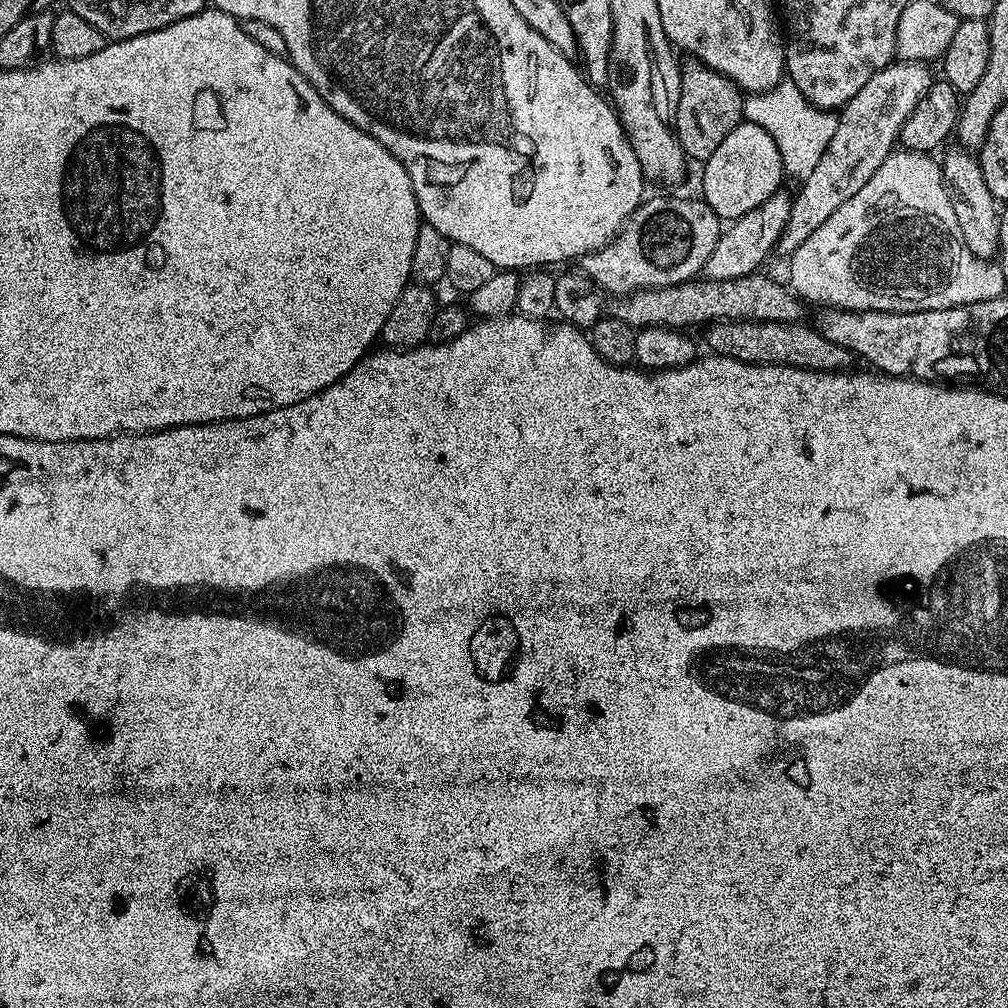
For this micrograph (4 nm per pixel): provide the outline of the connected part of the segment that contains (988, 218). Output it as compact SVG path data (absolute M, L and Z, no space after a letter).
M955 146L942 159L944 185L948 187L954 214L958 214L958 226L962 230L964 245L981 258L992 258L1000 247L1000 213L998 201L992 197L982 178L979 159L969 149Z

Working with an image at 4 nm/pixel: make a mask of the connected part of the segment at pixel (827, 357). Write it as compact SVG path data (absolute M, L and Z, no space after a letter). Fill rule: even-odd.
M716 322L707 329L708 344L717 356L729 356L747 364L785 364L795 368L809 368L815 372L842 372L853 367L850 350L830 342L811 323L797 322Z

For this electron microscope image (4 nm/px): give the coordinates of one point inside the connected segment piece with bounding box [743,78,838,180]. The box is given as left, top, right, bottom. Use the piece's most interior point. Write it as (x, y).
(801, 131)

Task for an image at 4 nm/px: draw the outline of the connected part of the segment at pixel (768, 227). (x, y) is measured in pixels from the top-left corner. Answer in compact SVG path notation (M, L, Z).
M781 190L774 193L762 206L750 210L750 214L742 214L742 218L731 221L721 231L718 246L714 246L710 258L706 258L703 275L709 280L737 280L743 276L751 276L756 268L769 255L775 253L776 243L782 238L782 230L786 230L786 222L790 218L792 196Z

